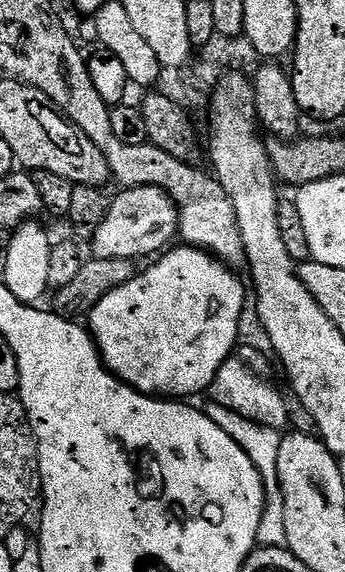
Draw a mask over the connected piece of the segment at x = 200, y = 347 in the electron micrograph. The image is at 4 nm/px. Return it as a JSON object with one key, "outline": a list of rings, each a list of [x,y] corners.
{"outline":[[[172,247],[170,250],[164,251],[158,259],[151,262],[156,262],[156,264],[149,265],[144,272],[142,269],[132,280],[125,282],[125,286],[117,286],[117,290],[109,290],[109,294],[105,294],[105,298],[101,298],[101,302],[97,302],[97,306],[89,314],[89,321],[91,320],[89,331],[94,339],[95,347],[99,350],[99,355],[103,357],[103,363],[107,365],[107,369],[123,383],[128,384],[130,388],[135,388],[146,396],[191,398],[187,396],[195,396],[198,392],[206,393],[217,378],[217,370],[221,370],[221,366],[226,360],[232,359],[234,352],[231,351],[234,350],[235,343],[239,340],[239,323],[243,320],[243,307],[246,306],[247,300],[249,304],[248,289],[247,292],[243,289],[242,282],[231,273],[234,271],[218,255],[201,248],[182,247],[175,249]]]}

